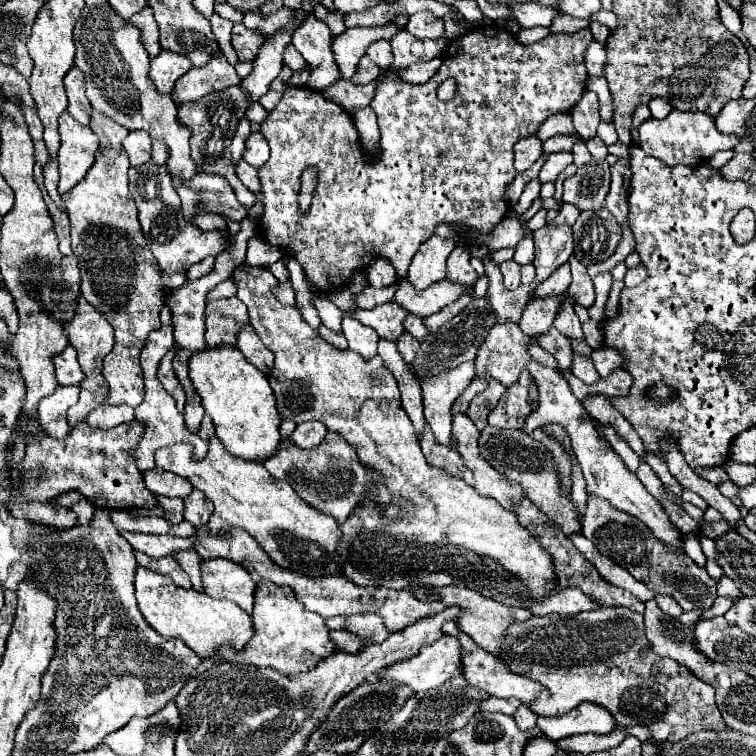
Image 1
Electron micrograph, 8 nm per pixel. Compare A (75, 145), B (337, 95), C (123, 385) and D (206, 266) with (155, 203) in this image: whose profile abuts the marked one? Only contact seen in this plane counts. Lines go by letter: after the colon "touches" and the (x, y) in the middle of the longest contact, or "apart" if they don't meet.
A: apart
B: apart
C: touches (142, 232)
D: touches (196, 263)

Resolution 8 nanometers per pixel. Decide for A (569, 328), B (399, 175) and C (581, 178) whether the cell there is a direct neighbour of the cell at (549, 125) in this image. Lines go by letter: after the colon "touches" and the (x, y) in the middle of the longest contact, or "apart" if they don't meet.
A: apart
B: touches (549, 117)
C: apart

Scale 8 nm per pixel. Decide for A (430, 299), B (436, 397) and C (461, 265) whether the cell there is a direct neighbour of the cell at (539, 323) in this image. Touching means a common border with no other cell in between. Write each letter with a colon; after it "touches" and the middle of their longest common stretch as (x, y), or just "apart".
A: apart
B: apart
C: apart

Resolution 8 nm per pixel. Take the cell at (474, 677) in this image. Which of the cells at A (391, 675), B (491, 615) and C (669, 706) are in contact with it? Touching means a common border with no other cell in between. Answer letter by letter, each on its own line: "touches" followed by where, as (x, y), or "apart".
A: touches (459, 649)
B: touches (473, 639)
C: touches (521, 675)

